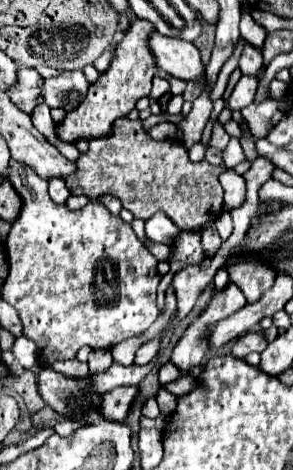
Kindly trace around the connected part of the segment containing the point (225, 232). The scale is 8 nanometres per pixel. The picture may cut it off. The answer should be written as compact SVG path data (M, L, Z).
M222 213L214 223L216 223L216 227L218 227L220 237L222 237L222 239L228 239L230 233L232 233L232 217L230 217L228 213Z

